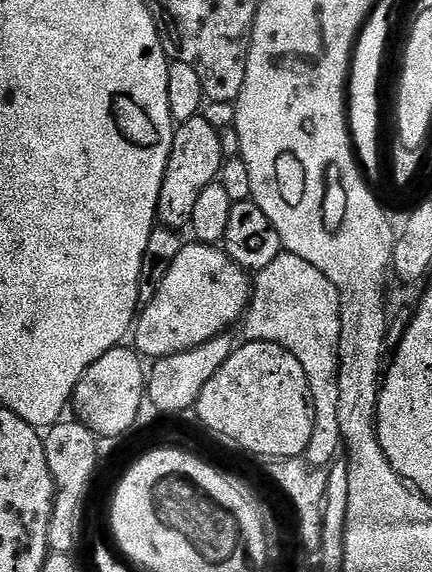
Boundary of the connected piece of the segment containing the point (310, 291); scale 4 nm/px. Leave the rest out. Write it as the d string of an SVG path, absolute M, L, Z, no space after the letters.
M281 251L270 266L255 273L252 298L242 317L243 324L248 340L282 346L302 362L314 414L314 434L310 434L310 446L304 451L303 459L315 468L327 469L342 452L342 425L338 422L340 299L334 282L330 282L318 266L310 266L306 258Z

